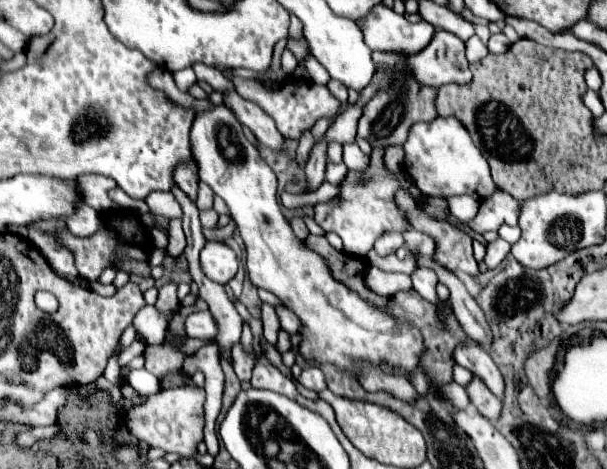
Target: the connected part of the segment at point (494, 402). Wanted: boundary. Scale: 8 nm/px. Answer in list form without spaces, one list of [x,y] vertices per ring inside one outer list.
[[[476,377],[472,379],[472,383],[466,387],[468,395],[470,395],[470,401],[478,407],[478,411],[490,419],[492,423],[496,423],[500,419],[500,411],[502,411],[502,403],[490,393],[486,391],[486,387],[482,385],[482,381],[478,381]]]

